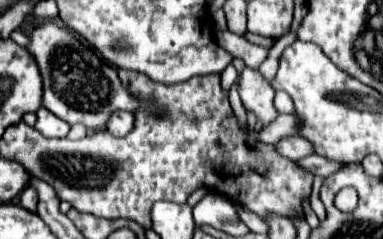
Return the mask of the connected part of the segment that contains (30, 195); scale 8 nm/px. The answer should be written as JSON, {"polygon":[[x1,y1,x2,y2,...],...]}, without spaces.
{"polygon":[[27,186,21,194,21,206,29,212,33,212,37,208,37,190,33,186]]}

